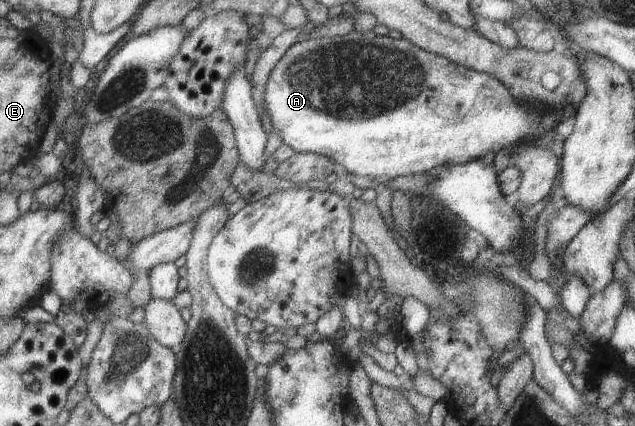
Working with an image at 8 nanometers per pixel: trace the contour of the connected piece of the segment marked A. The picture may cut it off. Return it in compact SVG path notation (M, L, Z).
M353 31L343 36L321 37L317 39L307 39L297 42L289 47L285 52L285 56L273 66L267 84L265 84L265 100L266 112L271 119L273 130L279 132L283 144L290 146L295 153L315 153L328 156L336 163L345 166L349 176L361 175L362 177L378 178L388 180L400 176L409 176L410 174L427 173L439 166L453 166L453 164L465 164L469 160L477 160L482 158L486 152L493 150L499 152L503 146L517 146L523 142L535 139L535 136L541 136L545 132L556 130L563 118L563 110L559 112L550 112L545 116L539 114L533 115L525 106L521 106L511 94L510 88L503 86L497 78L489 76L483 72L477 72L461 66L456 62L451 62L448 58L439 56L413 44L409 39L393 39L387 36L375 34L371 32Z

